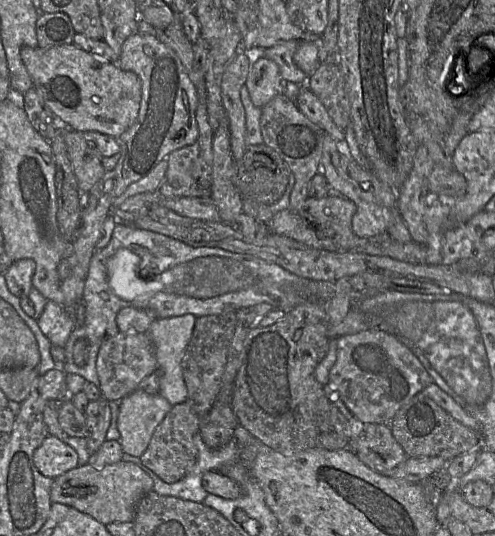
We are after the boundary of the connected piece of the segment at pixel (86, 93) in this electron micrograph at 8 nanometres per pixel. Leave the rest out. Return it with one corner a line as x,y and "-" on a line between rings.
74,43
47,48
25,46
21,50
21,58
34,87
63,126
75,131
95,131
118,138
136,121
141,102
140,80
135,73
121,69
117,63
99,59

